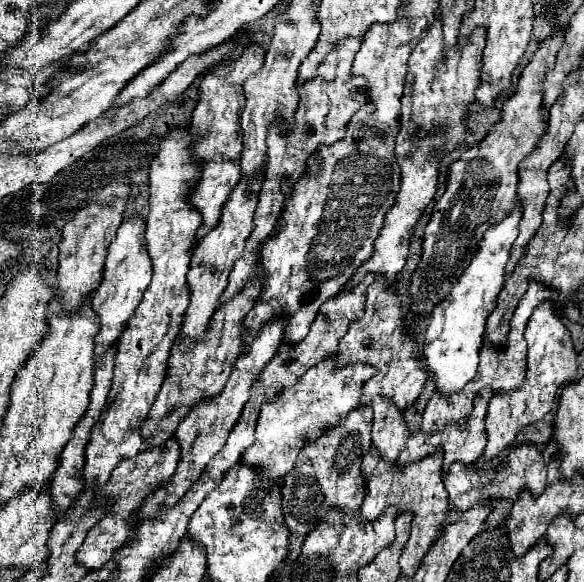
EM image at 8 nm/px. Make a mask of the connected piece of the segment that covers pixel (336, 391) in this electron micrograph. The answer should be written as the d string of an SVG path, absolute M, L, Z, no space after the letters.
M333 356L331 360L309 368L295 386L283 388L273 402L263 404L257 420L257 440L241 456L241 462L245 466L251 466L257 474L255 490L267 494L273 486L283 484L287 472L291 472L291 468L295 466L297 454L303 450L303 444L319 436L323 430L339 424L341 416L347 416L351 410L355 410L359 404L361 386L373 374L375 368L365 364L351 364L337 370Z

